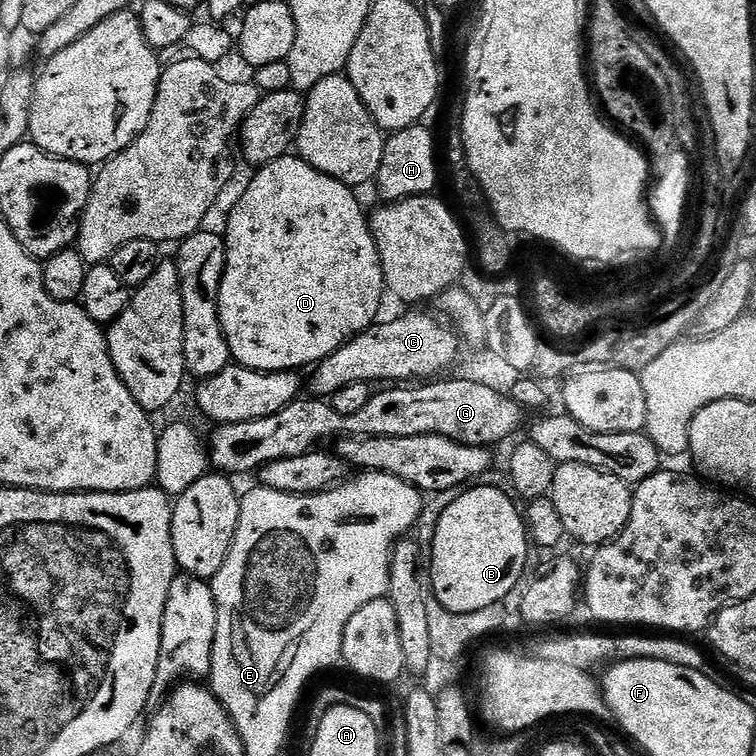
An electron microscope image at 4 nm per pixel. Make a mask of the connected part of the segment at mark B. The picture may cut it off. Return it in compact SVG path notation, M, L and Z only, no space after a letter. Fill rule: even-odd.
M472 486L461 491L454 498L454 502L446 506L439 522L434 525L433 532L436 533L432 536L432 548L430 544L432 591L435 603L454 614L470 614L494 606L525 579L524 571L528 568L530 537L525 517L521 509L520 512L516 509L517 501L511 495L508 497L500 488L476 487L480 486Z

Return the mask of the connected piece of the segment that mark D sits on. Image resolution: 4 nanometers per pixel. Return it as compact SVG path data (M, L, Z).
M296 154L280 156L274 162L263 165L257 172L260 173L249 182L248 189L237 198L236 205L228 216L228 225L222 228L226 262L218 298L220 325L232 351L232 359L239 367L249 368L255 372L294 372L308 367L311 369L330 354L334 354L334 350L338 350L346 341L354 339L358 333L377 323L379 316L376 315L380 312L380 303L383 302L384 296L386 297L384 271L378 246L372 237L369 217L366 212L364 216L364 208L349 185L314 170L314 166L310 166Z

